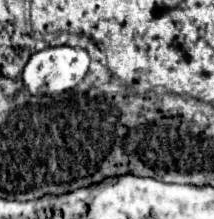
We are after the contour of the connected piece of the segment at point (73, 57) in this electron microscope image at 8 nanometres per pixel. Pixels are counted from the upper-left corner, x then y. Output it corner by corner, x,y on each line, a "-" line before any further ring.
52,46
30,56
22,80
28,92
36,96
54,96
74,88
86,76
88,64
90,56
86,50

